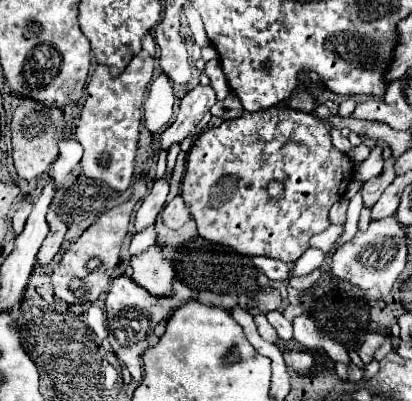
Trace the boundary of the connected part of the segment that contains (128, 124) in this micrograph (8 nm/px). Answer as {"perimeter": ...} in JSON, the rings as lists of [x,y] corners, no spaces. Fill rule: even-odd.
{"perimeter":[[[141,51],[131,59],[131,63],[119,77],[111,77],[109,67],[97,65],[95,73],[87,83],[87,99],[81,109],[81,119],[75,131],[77,141],[85,149],[81,167],[89,179],[105,181],[115,191],[125,191],[133,177],[133,159],[143,117],[141,109],[153,71],[155,59],[149,53]]]}

